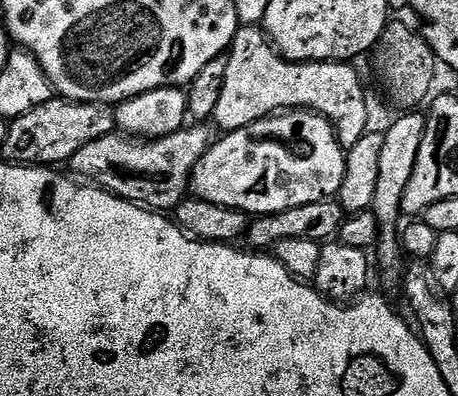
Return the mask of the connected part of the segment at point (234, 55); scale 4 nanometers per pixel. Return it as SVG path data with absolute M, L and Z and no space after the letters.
M238 27L235 38L233 39L233 45L229 48L228 53L229 61L227 62L227 79L223 81L223 94L219 98L219 106L215 106L215 114L212 118L214 125L218 124L221 127L222 133L234 132L239 130L243 126L251 126L255 122L259 122L263 118L268 116L276 116L286 110L308 110L310 112L317 112L321 116L326 116L329 119L330 124L333 125L334 130L337 131L337 140L341 143L342 148L348 149L351 146L355 146L355 142L359 142L359 138L363 138L365 132L370 131L371 124L369 124L369 100L365 97L365 88L361 85L361 76L353 69L352 63L344 60L306 60L304 62L300 60L286 60L276 48L273 47L272 40L265 35L264 31L260 27Z

